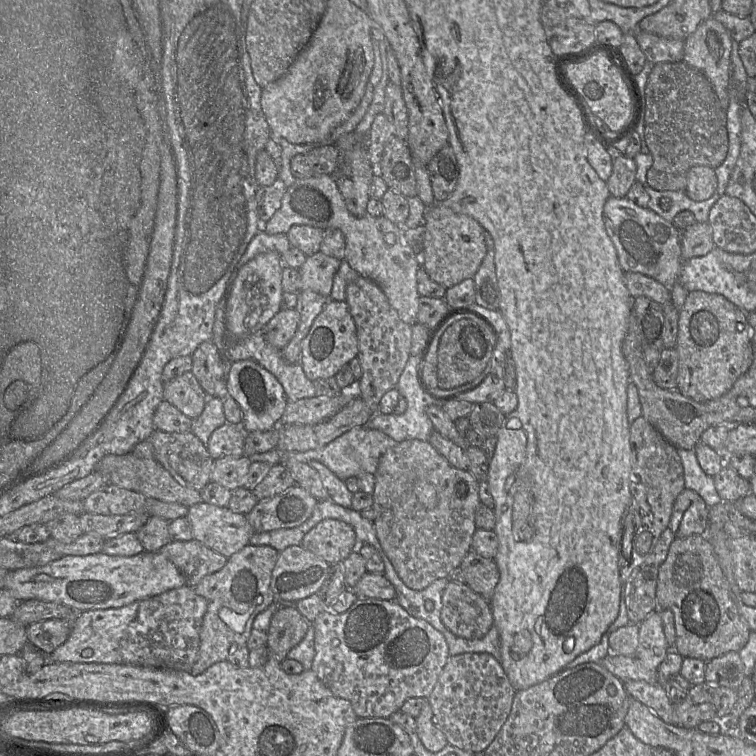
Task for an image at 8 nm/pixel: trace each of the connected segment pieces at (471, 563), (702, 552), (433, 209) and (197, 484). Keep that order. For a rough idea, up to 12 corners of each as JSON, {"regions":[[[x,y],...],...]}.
{"regions":[[[471,550],[460,567],[489,602],[499,581],[494,560]],[[706,535],[675,538],[657,610],[675,649],[705,663],[750,628]],[[426,207],[421,265],[445,288],[473,279],[484,228]],[[154,430],[154,458],[181,485],[201,491],[214,459],[189,432]]]}

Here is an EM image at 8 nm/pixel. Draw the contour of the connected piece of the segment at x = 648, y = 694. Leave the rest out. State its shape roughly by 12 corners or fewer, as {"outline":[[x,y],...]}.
{"outline":[[627,681],[629,696],[667,724],[674,705],[662,684]]}

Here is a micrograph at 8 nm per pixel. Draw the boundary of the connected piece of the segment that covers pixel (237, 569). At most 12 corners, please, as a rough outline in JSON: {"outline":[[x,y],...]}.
{"outline":[[248,544],[193,587],[208,606],[194,676],[247,645],[279,552]]}

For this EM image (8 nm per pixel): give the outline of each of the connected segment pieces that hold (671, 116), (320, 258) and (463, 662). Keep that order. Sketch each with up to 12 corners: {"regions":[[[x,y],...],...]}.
{"regions":[[[684,61],[644,92],[648,185],[685,191],[728,152],[727,113]],[[319,251],[299,269],[300,290],[330,298],[341,261]],[[488,653],[449,656],[426,699],[447,742],[495,739],[515,690]]]}

